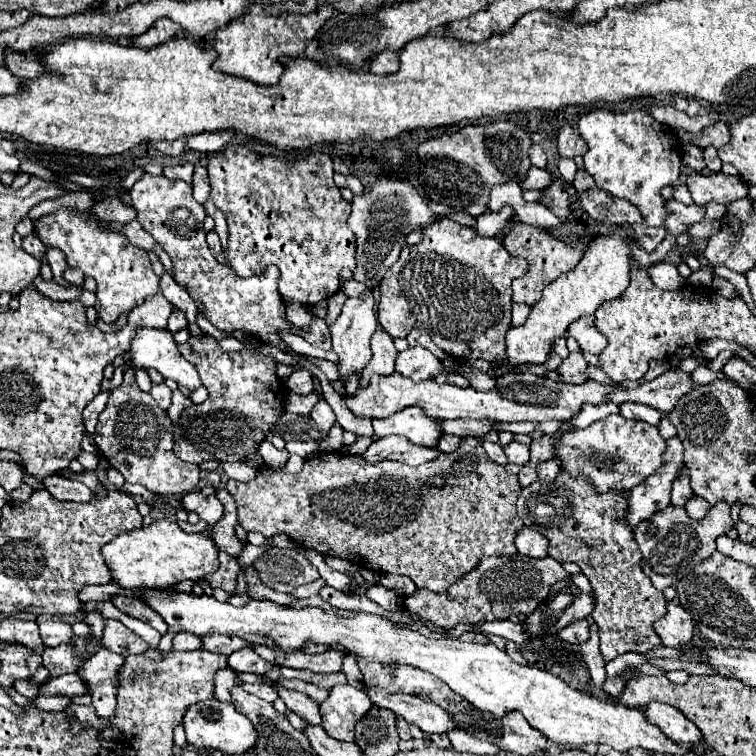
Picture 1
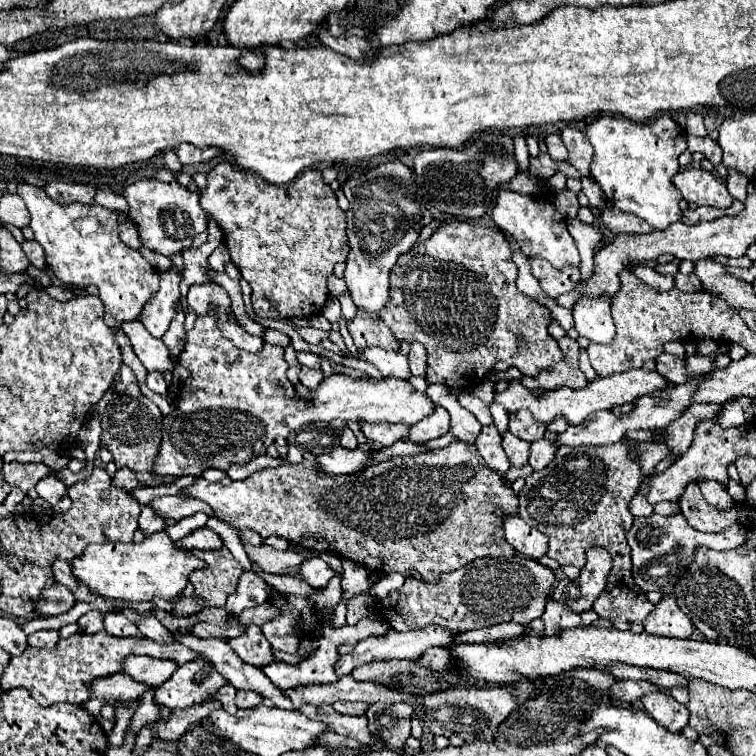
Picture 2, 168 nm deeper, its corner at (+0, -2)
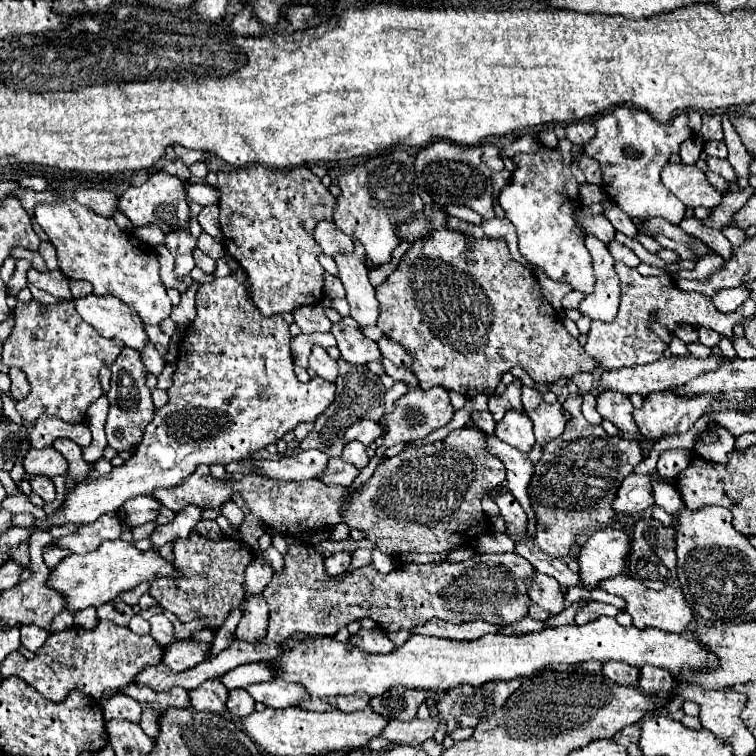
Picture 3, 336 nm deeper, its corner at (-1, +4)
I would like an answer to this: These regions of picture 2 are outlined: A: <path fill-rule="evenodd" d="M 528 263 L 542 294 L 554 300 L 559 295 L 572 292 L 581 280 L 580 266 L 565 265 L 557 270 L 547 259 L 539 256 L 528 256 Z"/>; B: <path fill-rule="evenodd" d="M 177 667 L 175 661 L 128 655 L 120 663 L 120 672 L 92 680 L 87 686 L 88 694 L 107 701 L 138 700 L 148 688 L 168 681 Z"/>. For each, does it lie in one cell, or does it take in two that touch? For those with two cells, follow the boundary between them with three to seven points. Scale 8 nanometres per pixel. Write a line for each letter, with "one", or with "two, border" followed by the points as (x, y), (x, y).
A: one
B: two, border (120, 672), (136, 681), (145, 682), (150, 686)

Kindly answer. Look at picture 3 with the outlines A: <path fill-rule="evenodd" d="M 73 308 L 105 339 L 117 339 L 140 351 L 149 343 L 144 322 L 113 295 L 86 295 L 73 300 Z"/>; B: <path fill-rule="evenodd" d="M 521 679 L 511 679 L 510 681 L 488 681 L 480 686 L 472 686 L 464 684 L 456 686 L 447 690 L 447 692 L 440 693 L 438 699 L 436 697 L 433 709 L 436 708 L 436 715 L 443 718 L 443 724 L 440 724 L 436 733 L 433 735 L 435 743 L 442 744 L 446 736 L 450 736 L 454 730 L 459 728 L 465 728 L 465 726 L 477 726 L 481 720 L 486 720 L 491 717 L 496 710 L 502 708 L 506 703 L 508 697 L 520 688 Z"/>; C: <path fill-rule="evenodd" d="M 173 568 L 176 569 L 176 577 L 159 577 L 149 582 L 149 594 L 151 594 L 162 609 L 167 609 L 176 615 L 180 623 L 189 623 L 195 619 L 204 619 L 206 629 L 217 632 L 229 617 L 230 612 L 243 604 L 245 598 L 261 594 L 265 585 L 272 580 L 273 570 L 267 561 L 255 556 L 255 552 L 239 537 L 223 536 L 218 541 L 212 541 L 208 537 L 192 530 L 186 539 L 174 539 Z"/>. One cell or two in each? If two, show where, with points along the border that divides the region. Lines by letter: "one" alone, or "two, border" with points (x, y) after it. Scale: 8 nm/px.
A: one
B: one
C: two, border (255, 556), (244, 572), (245, 597)

